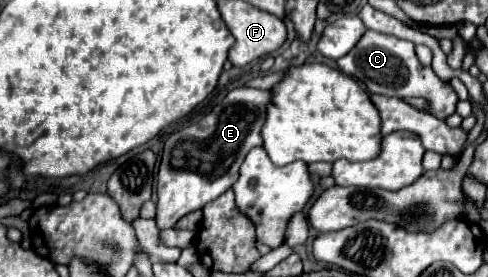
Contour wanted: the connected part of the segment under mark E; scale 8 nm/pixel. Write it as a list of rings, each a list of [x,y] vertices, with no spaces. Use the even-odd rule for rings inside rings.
[[[237,87],[225,95],[199,123],[173,133],[163,147],[157,175],[157,227],[171,229],[175,223],[209,201],[223,195],[239,177],[239,167],[253,147],[263,145],[261,127],[271,105],[271,91]]]

